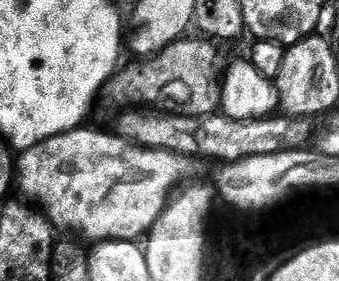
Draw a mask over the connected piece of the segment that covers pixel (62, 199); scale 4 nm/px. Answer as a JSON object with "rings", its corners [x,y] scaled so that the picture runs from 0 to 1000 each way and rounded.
{"rings":[[[233,452],[198,473],[180,473],[162,488],[142,491],[136,502],[121,502],[106,523],[62,534],[59,555],[47,573],[50,669],[65,669],[68,680],[80,687],[68,690],[74,690],[91,719],[106,722],[109,740],[121,744],[162,804],[180,808],[180,801],[198,801],[201,811],[221,815],[230,829],[245,829],[245,836],[265,854],[265,865],[304,858],[404,861],[410,851],[428,847],[451,808],[451,797],[460,794],[466,762],[484,740],[484,719],[504,698],[501,669],[522,651],[525,626],[534,623],[543,601],[540,580],[546,577],[522,544],[501,544],[496,534],[478,530],[419,527],[410,516],[383,512],[369,491],[339,480],[333,470],[298,473],[289,459],[254,456],[257,452]]]}

